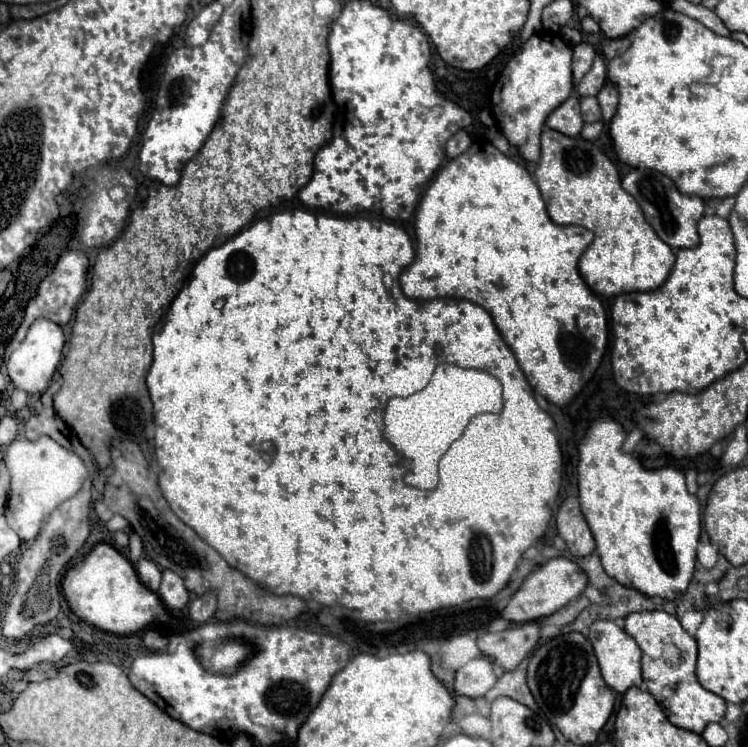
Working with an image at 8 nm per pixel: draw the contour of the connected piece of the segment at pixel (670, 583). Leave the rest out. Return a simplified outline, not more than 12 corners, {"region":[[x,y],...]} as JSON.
{"region":[[611,415],[577,445],[578,501],[609,577],[675,601],[699,501],[645,469]]}

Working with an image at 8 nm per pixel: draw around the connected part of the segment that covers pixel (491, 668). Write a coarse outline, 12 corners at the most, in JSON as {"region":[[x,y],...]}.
{"region":[[485,655],[457,671],[455,693],[483,697],[497,683]]}

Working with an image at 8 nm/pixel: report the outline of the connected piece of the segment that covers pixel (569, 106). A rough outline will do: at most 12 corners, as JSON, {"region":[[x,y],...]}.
{"region":[[575,93],[549,115],[547,127],[579,137],[583,119]]}

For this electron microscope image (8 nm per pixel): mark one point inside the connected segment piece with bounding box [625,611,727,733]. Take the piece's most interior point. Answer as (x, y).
(669, 653)

